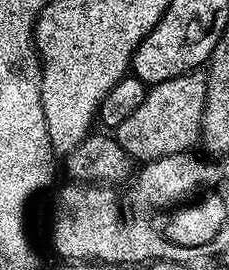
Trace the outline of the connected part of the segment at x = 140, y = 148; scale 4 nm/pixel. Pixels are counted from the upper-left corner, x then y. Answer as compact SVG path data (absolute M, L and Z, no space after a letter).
M200 75L172 76L167 82L152 85L146 91L139 110L134 110L115 130L119 146L134 161L148 162L192 149L201 138L205 109L205 82Z

